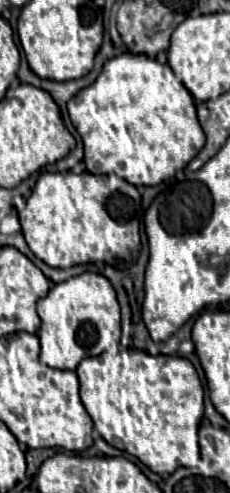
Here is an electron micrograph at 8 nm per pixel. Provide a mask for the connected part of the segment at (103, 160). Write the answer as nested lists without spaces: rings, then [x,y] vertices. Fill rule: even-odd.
[[[118,55],[106,61],[98,79],[68,101],[70,121],[84,143],[88,173],[114,173],[134,187],[152,187],[172,177],[204,147],[192,95],[168,65],[146,55]]]

